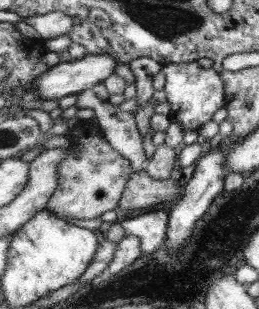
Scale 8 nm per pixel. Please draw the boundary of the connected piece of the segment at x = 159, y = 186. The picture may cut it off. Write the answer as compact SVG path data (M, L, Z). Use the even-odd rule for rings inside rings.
M133 171L124 187L119 207L125 212L132 209L156 210L166 205L174 205L182 197L178 175L160 180L150 177L146 171Z

